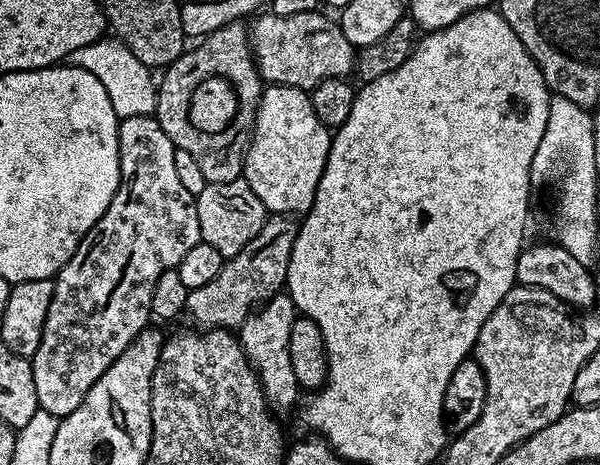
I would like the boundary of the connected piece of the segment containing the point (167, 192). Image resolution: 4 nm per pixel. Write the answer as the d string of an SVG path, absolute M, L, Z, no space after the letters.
M157 116L123 117L119 120L118 157L120 159L120 175L122 178L118 181L118 190L112 199L112 203L108 203L104 215L100 215L98 222L84 235L80 247L76 247L72 259L68 259L68 263L58 272L58 276L53 278L54 294L52 295L52 303L48 303L48 319L44 319L44 335L40 339L40 347L36 347L30 362L32 380L36 382L38 408L48 411L48 415L61 419L72 411L76 411L76 407L80 407L80 403L84 399L84 395L88 395L92 383L96 383L96 379L100 379L100 375L104 371L108 371L108 367L112 367L112 363L116 358L136 340L143 329L151 324L152 314L150 308L152 307L152 291L156 287L156 279L160 279L160 275L164 271L177 269L180 259L184 259L184 255L188 255L188 251L192 247L196 247L199 241L202 240L200 219L198 218L198 203L195 194L189 193L180 184L180 178L176 176L174 151L172 139L168 139L168 135L160 127Z

